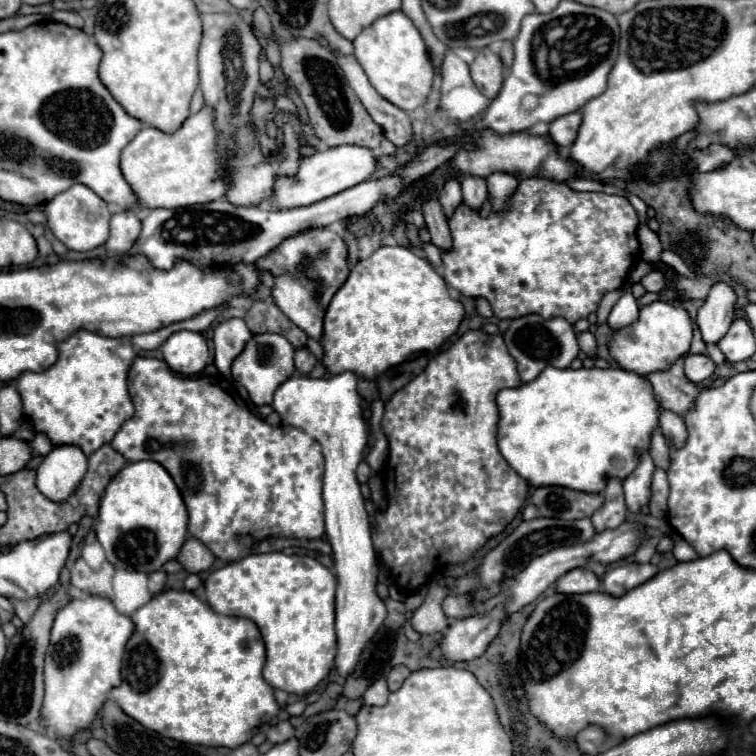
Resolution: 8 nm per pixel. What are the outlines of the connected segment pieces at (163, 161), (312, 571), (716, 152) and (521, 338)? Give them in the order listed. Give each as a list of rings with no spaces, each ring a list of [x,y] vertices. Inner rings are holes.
[[[201,108],[197,114],[191,114],[175,134],[165,134],[157,128],[145,126],[121,152],[121,172],[127,184],[133,188],[139,208],[183,208],[193,204],[207,204],[209,200],[219,200],[225,194],[225,184],[217,180],[217,134],[213,132],[213,112]]]
[[[283,552],[251,554],[237,562],[229,562],[219,570],[213,570],[205,580],[205,594],[209,606],[225,616],[243,616],[257,624],[263,642],[267,646],[267,664],[263,668],[263,678],[277,690],[289,694],[305,696],[315,690],[315,686],[327,678],[335,650],[335,574],[311,556],[287,556]]]
[[[709,146],[705,150],[697,150],[693,152],[693,160],[695,160],[695,166],[699,172],[711,172],[715,168],[721,168],[725,166],[729,160],[733,160],[735,152],[727,146]]]
[[[527,314],[527,316],[515,318],[515,320],[511,320],[509,328],[505,330],[503,340],[507,344],[509,354],[517,362],[521,382],[535,380],[547,366],[553,366],[553,368],[569,368],[569,364],[579,354],[575,330],[573,330],[573,326],[565,318],[545,320],[539,314]]]

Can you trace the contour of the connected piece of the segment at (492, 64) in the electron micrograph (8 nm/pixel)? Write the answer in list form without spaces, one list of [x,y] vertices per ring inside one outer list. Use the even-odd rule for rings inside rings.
[[[481,48],[475,54],[475,60],[471,64],[471,78],[479,92],[493,100],[503,84],[503,64],[501,58],[495,56],[489,48]]]

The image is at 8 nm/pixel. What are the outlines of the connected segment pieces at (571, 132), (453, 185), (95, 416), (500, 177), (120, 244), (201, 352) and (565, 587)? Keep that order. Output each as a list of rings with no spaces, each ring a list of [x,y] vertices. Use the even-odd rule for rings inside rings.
[[[579,112],[559,116],[557,120],[553,120],[549,124],[549,136],[559,148],[569,148],[577,138],[579,124],[581,124],[581,114]]]
[[[455,178],[445,180],[443,188],[439,190],[439,200],[441,200],[443,212],[445,212],[445,214],[451,214],[451,212],[453,212],[453,208],[457,208],[457,204],[461,204],[461,202],[463,202],[459,180],[455,180]]]
[[[77,332],[69,340],[61,342],[57,362],[45,372],[25,372],[17,378],[17,392],[23,400],[25,422],[33,426],[37,434],[45,434],[53,446],[79,446],[85,456],[91,456],[103,444],[109,444],[119,432],[121,424],[133,416],[133,402],[127,392],[127,370],[135,358],[135,350],[129,336],[109,338],[93,332]]]
[[[493,172],[487,176],[487,186],[493,200],[493,210],[501,210],[507,204],[505,200],[517,190],[517,180],[507,172]]]
[[[125,210],[111,216],[111,234],[105,242],[107,254],[119,254],[123,256],[129,252],[129,248],[135,244],[137,236],[141,232],[141,220],[135,216],[135,212]]]
[[[181,330],[175,332],[163,346],[161,346],[165,362],[177,372],[185,376],[199,374],[209,358],[209,348],[205,338],[199,332]]]
[[[575,568],[569,570],[565,576],[557,580],[557,590],[563,594],[577,594],[577,592],[597,592],[601,588],[599,578],[589,568]]]

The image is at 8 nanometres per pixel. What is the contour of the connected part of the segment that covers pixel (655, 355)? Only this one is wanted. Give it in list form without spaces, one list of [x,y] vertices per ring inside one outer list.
[[[657,300],[641,308],[637,324],[621,328],[621,332],[613,332],[613,338],[609,340],[609,350],[621,368],[645,376],[651,372],[669,370],[677,358],[689,352],[691,340],[693,340],[693,322],[687,310],[677,304],[667,304]]]

